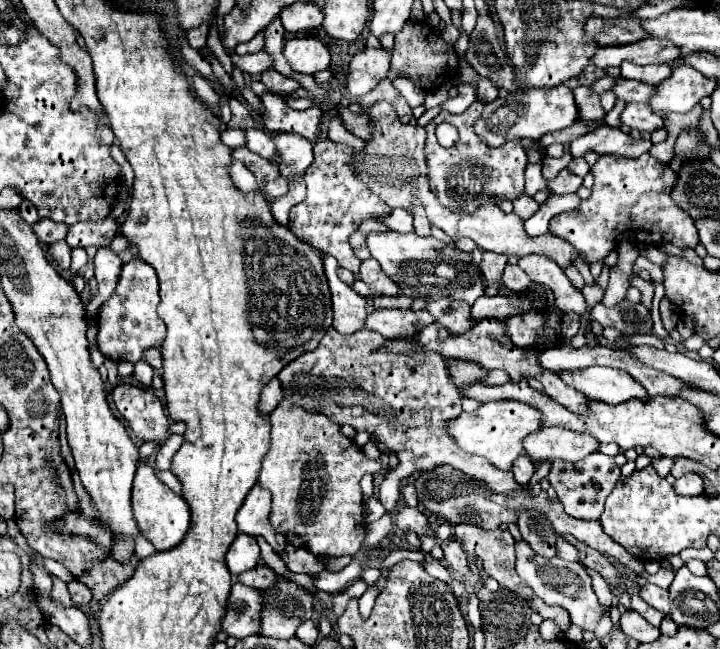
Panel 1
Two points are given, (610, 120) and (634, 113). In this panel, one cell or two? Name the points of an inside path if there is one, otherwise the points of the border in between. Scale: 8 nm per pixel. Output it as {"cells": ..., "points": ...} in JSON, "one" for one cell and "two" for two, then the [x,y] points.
{"cells":"two","points":[[622,125],[621,114],[623,113],[626,104]]}

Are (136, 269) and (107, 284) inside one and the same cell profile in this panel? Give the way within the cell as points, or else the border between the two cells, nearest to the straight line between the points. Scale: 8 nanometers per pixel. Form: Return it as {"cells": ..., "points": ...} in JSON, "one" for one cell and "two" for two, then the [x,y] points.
{"cells":"two","points":[[95,322],[95,316],[101,309],[103,302],[108,300],[115,291],[124,264]]}

